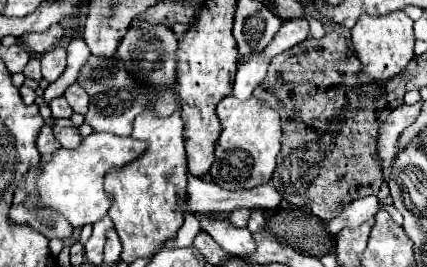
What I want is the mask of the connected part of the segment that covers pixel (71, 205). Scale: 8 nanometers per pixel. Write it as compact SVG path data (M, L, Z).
M92 133L90 137L86 137L82 141L82 145L78 149L72 149L72 151L60 149L60 151L52 153L42 167L42 173L38 175L38 191L42 197L42 205L48 205L52 211L66 215L66 219L72 223L72 227L84 227L88 223L100 221L110 209L110 195L104 191L104 175L110 169L124 167L128 161L132 163L134 159L138 159L138 155L142 155L142 151L146 151L146 143L136 141L132 137L120 137L120 135L110 135L110 133Z

